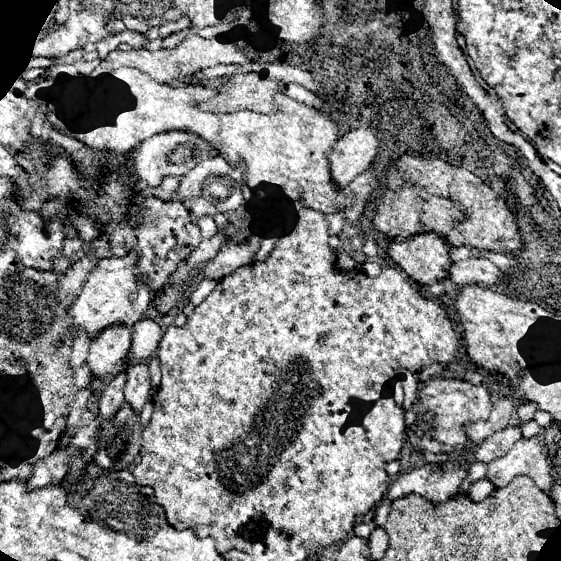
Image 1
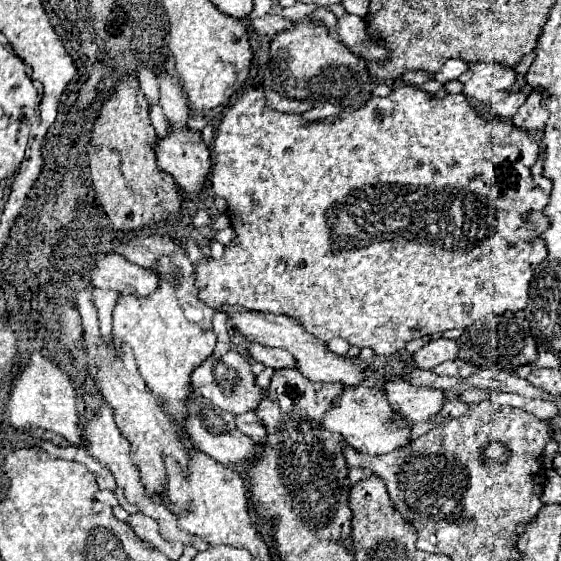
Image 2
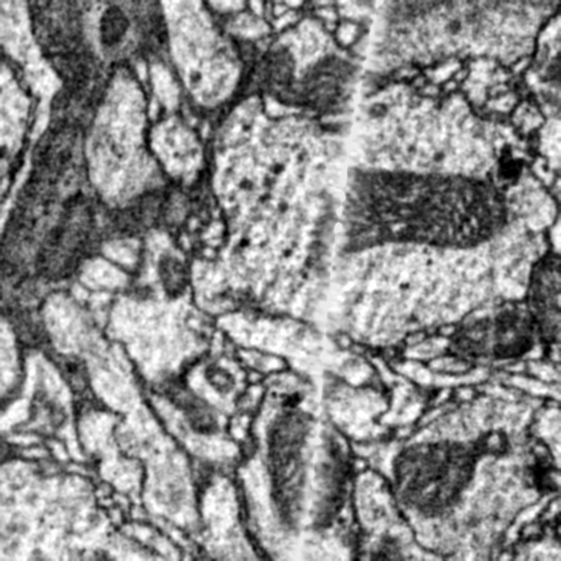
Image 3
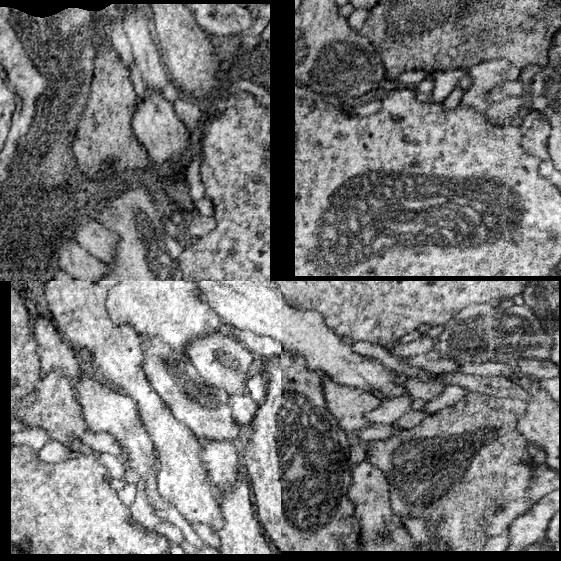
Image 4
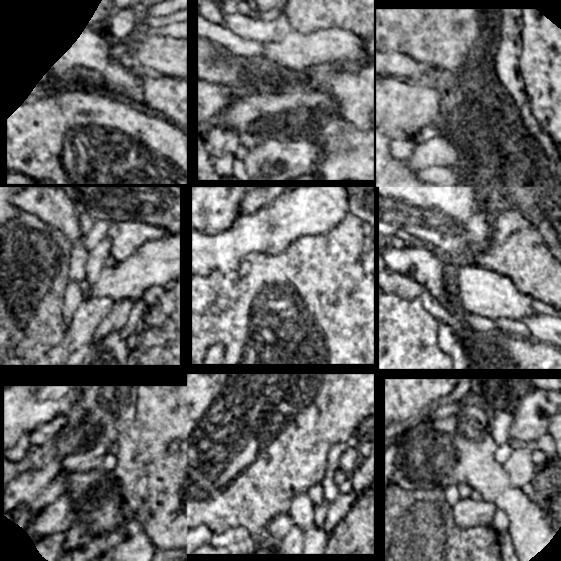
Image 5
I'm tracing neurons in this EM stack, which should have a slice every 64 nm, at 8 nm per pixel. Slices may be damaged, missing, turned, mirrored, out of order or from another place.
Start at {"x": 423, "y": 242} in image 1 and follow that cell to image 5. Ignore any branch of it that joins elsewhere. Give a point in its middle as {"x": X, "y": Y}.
{"x": 485, "y": 292}

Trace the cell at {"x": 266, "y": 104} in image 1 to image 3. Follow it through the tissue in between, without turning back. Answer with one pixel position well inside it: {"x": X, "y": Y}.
{"x": 171, "y": 491}

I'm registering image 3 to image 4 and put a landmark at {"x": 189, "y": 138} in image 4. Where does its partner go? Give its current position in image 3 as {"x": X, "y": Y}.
{"x": 199, "y": 141}

